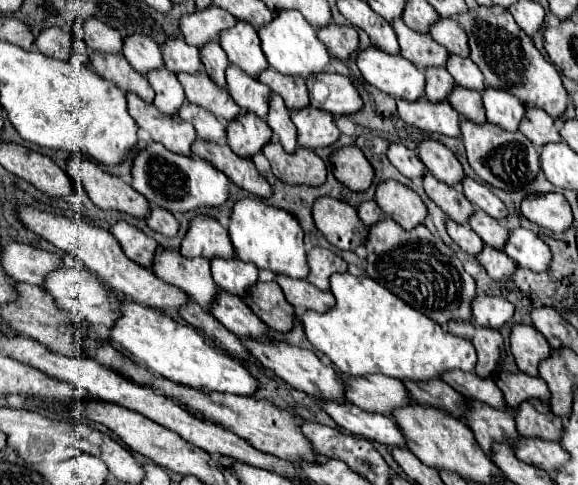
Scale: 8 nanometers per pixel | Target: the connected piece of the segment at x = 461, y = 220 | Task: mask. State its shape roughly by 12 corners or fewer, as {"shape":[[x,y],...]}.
{"shape":[[423,174],[427,196],[457,224],[467,224],[473,204],[457,186]]}

